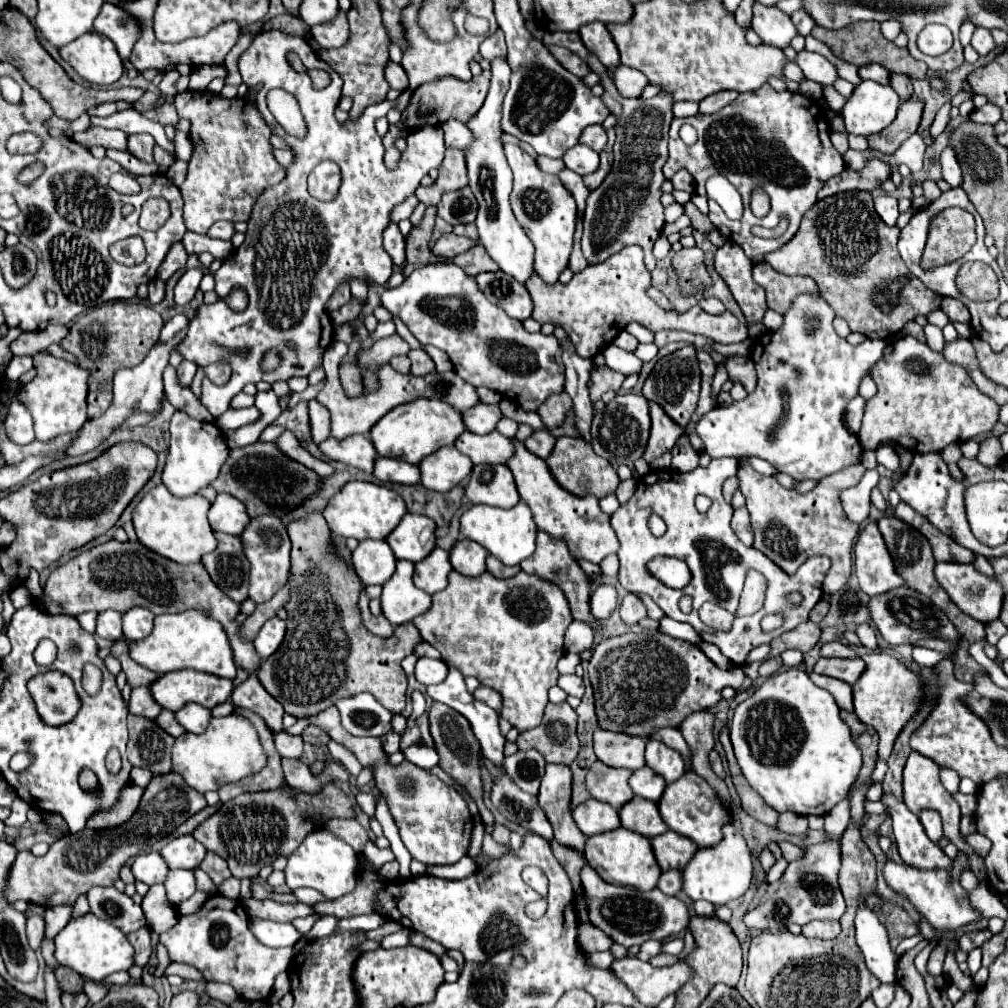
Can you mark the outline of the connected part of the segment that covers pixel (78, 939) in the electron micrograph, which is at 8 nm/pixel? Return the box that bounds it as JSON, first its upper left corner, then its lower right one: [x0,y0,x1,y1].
[54,912,134,982]

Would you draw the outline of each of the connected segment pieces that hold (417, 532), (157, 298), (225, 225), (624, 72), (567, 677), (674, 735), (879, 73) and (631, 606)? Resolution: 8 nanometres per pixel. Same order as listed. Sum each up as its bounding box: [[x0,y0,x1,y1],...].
[[386,514,434,562],[147,278,165,305],[208,222,234,240],[612,64,648,98],[558,674,584,698],[652,728,690,770],[860,64,890,84],[618,594,646,624]]

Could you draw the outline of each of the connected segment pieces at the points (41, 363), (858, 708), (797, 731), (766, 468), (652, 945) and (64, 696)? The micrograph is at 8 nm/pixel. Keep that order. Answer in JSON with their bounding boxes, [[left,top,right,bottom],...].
[[24,352,88,440],[852,652,922,760],[730,668,862,816],[738,458,776,476],[637,939,661,962],[30,672,80,726]]

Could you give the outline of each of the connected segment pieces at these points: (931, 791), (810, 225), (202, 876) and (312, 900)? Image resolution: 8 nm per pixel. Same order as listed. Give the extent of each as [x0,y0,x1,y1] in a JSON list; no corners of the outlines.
[[904,752,987,881],[764,190,942,340],[194,868,214,892],[292,888,326,906]]

